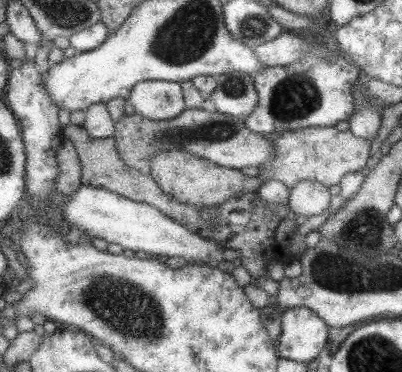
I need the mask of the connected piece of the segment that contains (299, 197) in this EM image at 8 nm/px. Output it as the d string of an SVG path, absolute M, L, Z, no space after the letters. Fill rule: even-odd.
M303 180L291 187L288 205L295 214L307 219L313 214L326 213L331 196L328 186Z

